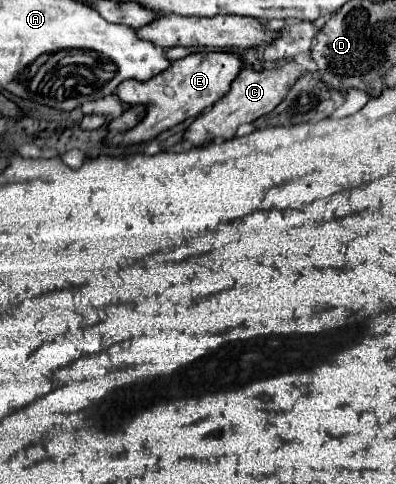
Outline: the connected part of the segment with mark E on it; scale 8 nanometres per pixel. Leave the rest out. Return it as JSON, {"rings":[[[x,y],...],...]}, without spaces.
{"rings":[[[218,50],[194,52],[184,58],[172,60],[164,72],[156,74],[154,78],[150,78],[146,82],[124,80],[116,88],[118,98],[126,104],[144,104],[148,108],[148,112],[146,112],[144,120],[138,126],[134,126],[130,132],[116,134],[114,138],[108,136],[106,142],[114,144],[114,146],[130,146],[130,144],[148,142],[148,140],[154,140],[164,130],[174,128],[176,124],[180,124],[188,118],[196,118],[208,106],[212,106],[218,98],[228,94],[234,78],[240,74],[242,68],[244,68],[244,62],[234,52],[218,52]]]}

